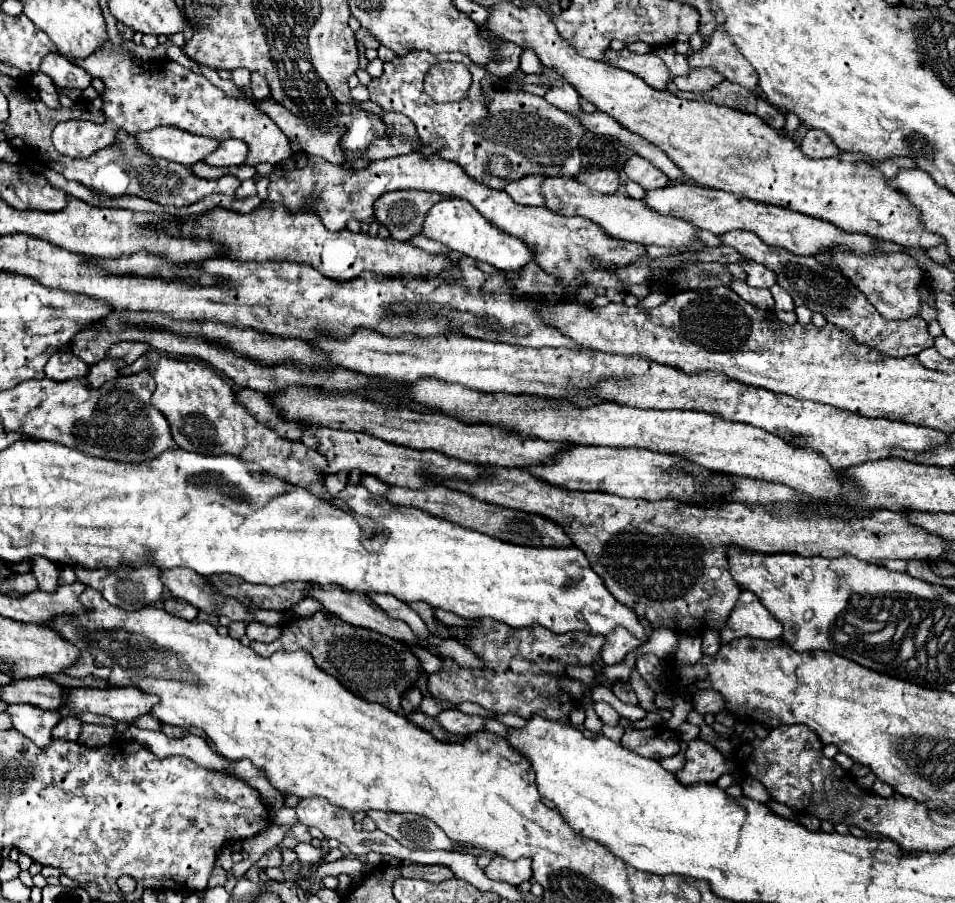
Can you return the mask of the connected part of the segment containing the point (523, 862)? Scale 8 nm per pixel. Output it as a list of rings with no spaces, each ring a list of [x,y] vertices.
[[[494,857],[490,861],[490,865],[484,869],[484,873],[486,873],[488,879],[520,885],[520,883],[524,883],[532,877],[532,867],[530,865],[532,865],[532,861],[528,857],[516,859],[516,861],[508,861],[504,857]]]

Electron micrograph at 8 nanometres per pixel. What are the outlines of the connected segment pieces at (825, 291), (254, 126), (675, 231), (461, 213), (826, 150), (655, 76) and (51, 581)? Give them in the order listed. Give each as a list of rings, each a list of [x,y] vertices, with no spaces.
[[[730,231],[720,235],[720,241],[722,245],[734,247],[738,253],[746,255],[748,259],[772,269],[778,275],[778,285],[790,293],[796,307],[802,305],[802,307],[808,307],[810,311],[822,313],[828,323],[834,323],[840,329],[848,329],[858,343],[870,345],[890,357],[918,355],[922,349],[934,345],[934,337],[930,337],[926,327],[928,323],[922,317],[912,317],[904,321],[884,319],[868,303],[868,299],[864,299],[864,293],[860,289],[852,287],[852,283],[848,283],[840,273],[832,273],[832,269],[816,263],[816,259],[812,257],[800,257],[800,255],[792,255],[786,249],[768,247],[750,231]]]
[[[106,41],[92,57],[74,61],[84,67],[90,75],[100,77],[106,85],[102,93],[106,123],[114,131],[128,131],[132,135],[142,131],[152,131],[160,125],[172,125],[184,131],[192,131],[196,135],[214,137],[214,139],[242,139],[250,145],[248,165],[284,161],[292,155],[292,147],[288,137],[270,123],[270,119],[258,111],[254,111],[254,103],[246,99],[226,97],[222,89],[214,87],[204,75],[192,73],[190,69],[178,65],[176,61],[160,59],[160,65],[150,61],[140,61],[130,57],[122,49],[112,49],[112,43]]]
[[[546,177],[542,181],[540,193],[546,201],[546,207],[558,215],[580,215],[586,217],[600,227],[606,229],[608,235],[622,239],[622,241],[636,241],[640,245],[662,245],[662,247],[688,247],[696,241],[696,233],[700,229],[692,227],[692,223],[684,223],[676,217],[666,217],[656,211],[652,211],[644,201],[636,201],[628,197],[622,191],[604,195],[598,191],[592,191],[584,183],[576,181],[576,177]]]
[[[450,199],[450,201],[436,203],[426,215],[422,235],[448,245],[452,251],[470,255],[476,261],[490,263],[492,267],[496,267],[500,271],[520,271],[526,263],[530,263],[534,259],[532,249],[526,247],[524,241],[494,227],[464,199]]]
[[[810,129],[806,131],[802,145],[802,153],[812,157],[812,159],[824,159],[824,157],[836,157],[840,149],[834,145],[834,141],[820,129]]]
[[[610,49],[604,53],[604,61],[612,63],[612,67],[634,73],[654,89],[666,89],[666,83],[672,79],[672,73],[664,65],[664,61],[654,53],[636,55],[636,53],[630,53],[628,49],[622,49],[622,51]]]
[[[34,557],[32,559],[32,573],[36,575],[40,589],[46,593],[54,593],[58,589],[58,565],[48,563],[44,557]]]

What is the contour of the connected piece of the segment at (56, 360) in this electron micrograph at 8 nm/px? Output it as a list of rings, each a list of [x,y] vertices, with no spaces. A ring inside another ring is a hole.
[[[58,351],[48,359],[44,373],[46,373],[48,379],[66,381],[66,379],[72,379],[72,377],[86,377],[88,369],[90,367],[82,359],[72,355],[70,351],[64,351],[64,353]]]

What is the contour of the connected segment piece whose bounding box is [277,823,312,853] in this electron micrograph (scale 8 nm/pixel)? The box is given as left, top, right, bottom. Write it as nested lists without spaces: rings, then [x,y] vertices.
[[[296,823],[291,827],[284,840],[277,847],[280,847],[281,853],[285,849],[294,849],[298,843],[310,843],[311,840],[312,837],[308,827],[301,823]]]

